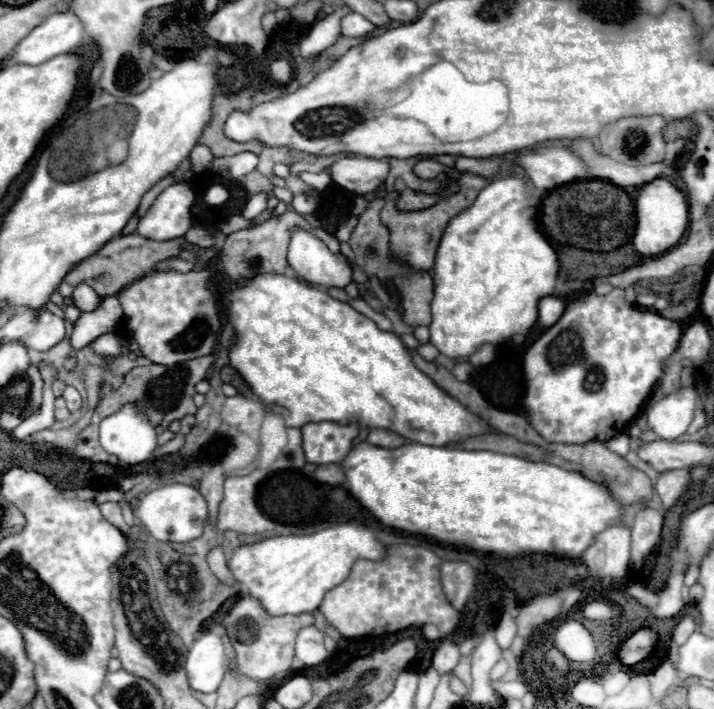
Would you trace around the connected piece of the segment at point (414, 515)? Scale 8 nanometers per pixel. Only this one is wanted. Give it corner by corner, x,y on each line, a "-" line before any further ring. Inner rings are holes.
360,443
342,461
350,493
386,527
432,537
444,545
466,547
478,553
490,553
502,559
546,553
566,559
578,559
592,545
598,533
608,525
622,523
624,505
612,497
606,485
600,485
582,473
562,467
528,461
494,451
468,451
460,447
430,447
404,443
398,449
372,447

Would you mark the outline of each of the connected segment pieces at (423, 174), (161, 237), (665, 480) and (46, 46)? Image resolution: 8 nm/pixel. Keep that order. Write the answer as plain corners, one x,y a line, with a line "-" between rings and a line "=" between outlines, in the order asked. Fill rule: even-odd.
422,159
414,165
414,175
418,175
420,179
434,179
442,171
444,171
444,167
434,159
=
176,183
164,189
146,215
138,223
138,233
142,237
154,241
170,241
176,237
184,237
192,227
192,211
194,191
188,185
=
672,469
672,471
662,473
654,487
660,495
662,505
670,509
686,493
688,483
690,483
690,473
686,469
=
70,11
50,15
28,37
24,37
12,53
14,63
38,65
56,55
72,53
84,43
84,23

